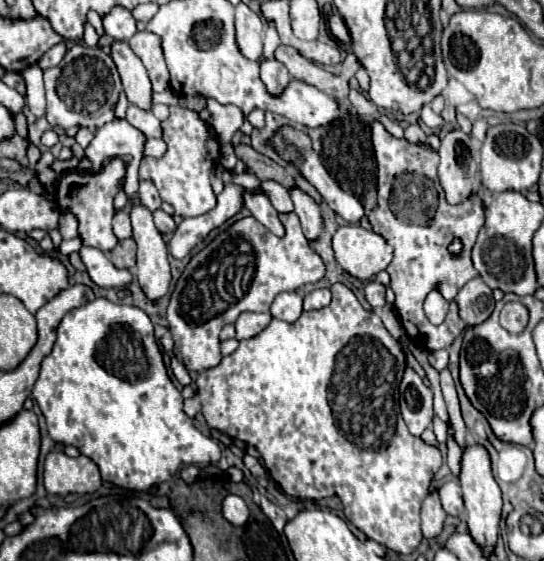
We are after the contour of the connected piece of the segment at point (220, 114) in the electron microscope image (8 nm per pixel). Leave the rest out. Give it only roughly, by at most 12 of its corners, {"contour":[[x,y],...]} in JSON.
{"contour":[[209,99],[211,129],[229,143],[245,115],[237,105]]}

